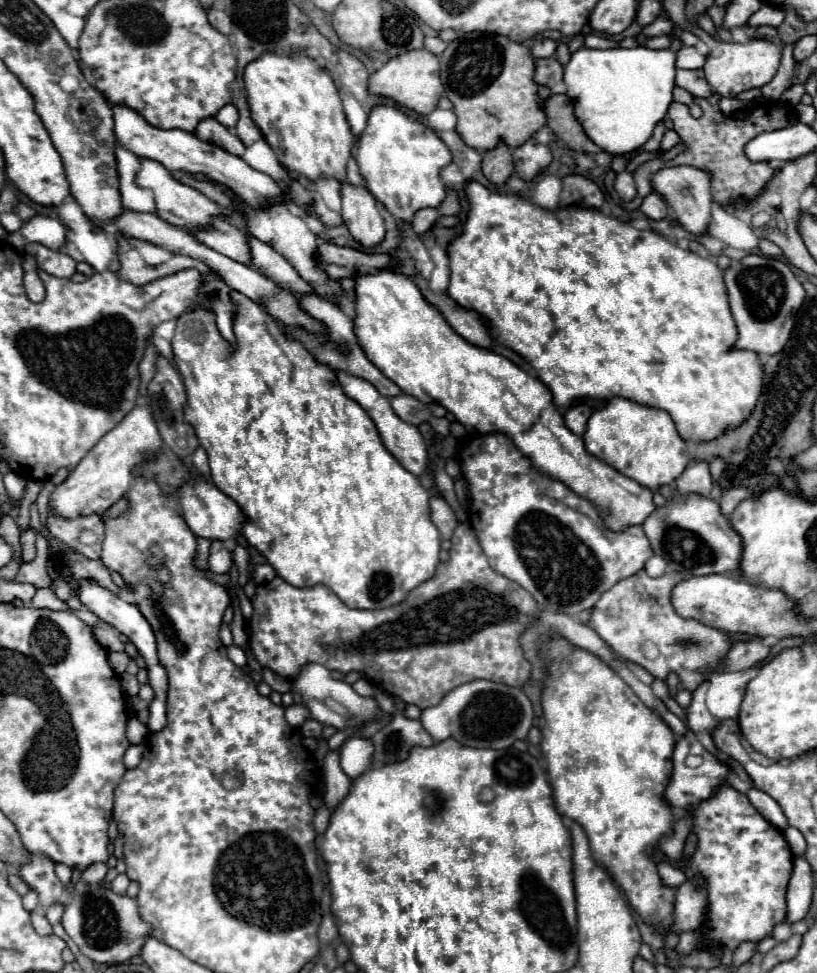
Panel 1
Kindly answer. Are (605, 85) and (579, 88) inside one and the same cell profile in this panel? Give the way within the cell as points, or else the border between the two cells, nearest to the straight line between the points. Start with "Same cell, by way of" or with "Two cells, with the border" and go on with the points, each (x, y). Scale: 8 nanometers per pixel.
Same cell, by way of (592, 82)

